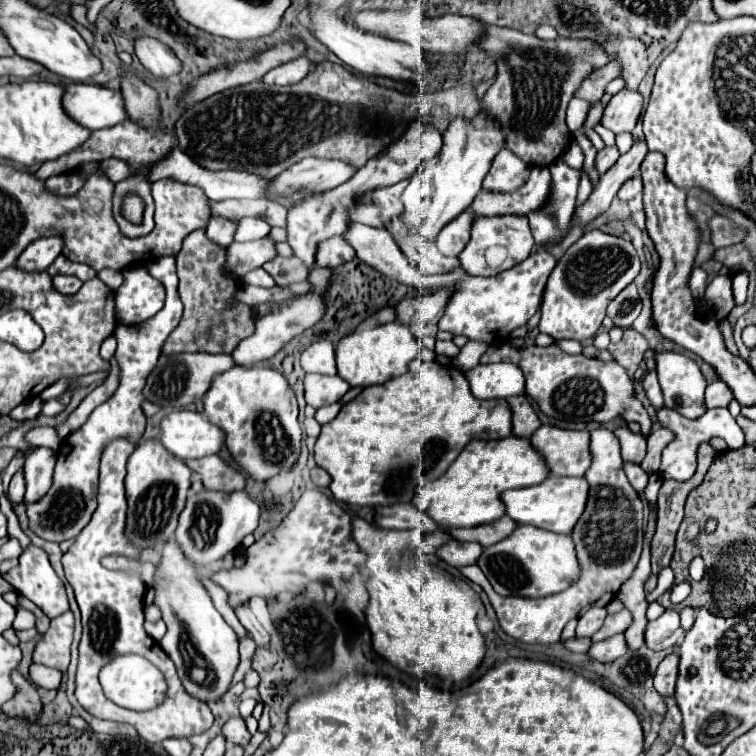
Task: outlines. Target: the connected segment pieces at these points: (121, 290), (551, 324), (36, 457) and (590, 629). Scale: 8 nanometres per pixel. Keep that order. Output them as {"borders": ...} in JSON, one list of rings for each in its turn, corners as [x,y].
{"borders":[[[[144,267],[124,271],[124,283],[114,291],[116,317],[124,325],[134,325],[156,315],[164,305],[164,289]]],[[[598,229],[586,231],[554,267],[544,297],[542,297],[542,319],[540,333],[550,335],[554,341],[576,339],[586,341],[596,335],[606,317],[608,303],[634,281],[640,271],[636,249],[630,241],[614,235],[606,235]]],[[[38,447],[32,453],[28,453],[24,463],[24,479],[26,479],[26,503],[34,503],[40,497],[44,497],[52,487],[52,473],[56,465],[56,453]]],[[[590,607],[580,619],[576,627],[576,637],[592,637],[604,623],[606,609],[604,607]]]]}

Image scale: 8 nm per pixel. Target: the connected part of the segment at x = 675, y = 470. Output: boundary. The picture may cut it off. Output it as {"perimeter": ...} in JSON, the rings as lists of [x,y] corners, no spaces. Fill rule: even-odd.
{"perimeter":[[[662,409],[662,413],[658,413],[658,419],[664,427],[672,429],[676,433],[676,439],[672,443],[668,443],[662,451],[662,465],[660,469],[668,469],[672,471],[672,479],[678,481],[686,481],[694,475],[696,469],[696,449],[700,443],[712,439],[712,437],[722,437],[730,449],[738,449],[744,445],[744,433],[740,429],[736,419],[730,415],[728,409],[708,409],[702,417],[698,419],[686,419],[680,413],[674,413],[670,409]]]}

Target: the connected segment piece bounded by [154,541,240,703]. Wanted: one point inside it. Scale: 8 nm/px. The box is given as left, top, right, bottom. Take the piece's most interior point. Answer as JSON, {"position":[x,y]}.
{"position":[204,648]}

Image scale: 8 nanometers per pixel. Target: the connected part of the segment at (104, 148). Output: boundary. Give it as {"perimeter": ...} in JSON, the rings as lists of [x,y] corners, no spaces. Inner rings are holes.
{"perimeter":[[[126,119],[126,121],[122,121],[122,123],[118,123],[118,125],[110,127],[110,129],[92,131],[92,133],[90,133],[90,137],[88,137],[88,141],[86,141],[84,145],[80,145],[78,149],[74,149],[72,153],[68,153],[68,155],[64,155],[64,157],[58,157],[58,159],[54,159],[54,161],[46,161],[46,163],[36,171],[36,175],[38,175],[40,179],[48,179],[48,177],[52,177],[52,175],[70,173],[70,171],[74,169],[74,157],[79,157],[79,165],[89,163],[91,161],[99,162],[112,157],[126,161],[126,163],[130,165],[130,169],[132,169],[132,175],[130,175],[128,179],[124,179],[124,181],[120,181],[120,183],[116,183],[116,185],[114,185],[112,198],[113,217],[116,220],[116,223],[118,223],[120,231],[122,231],[124,235],[128,235],[128,237],[140,237],[140,235],[148,235],[155,226],[155,204],[152,193],[150,193],[152,185],[146,178],[147,169],[152,167],[152,165],[156,165],[156,163],[160,163],[160,161],[162,161],[162,159],[164,159],[164,157],[166,157],[174,147],[176,147],[176,135],[166,133],[166,131],[162,131],[162,129],[146,129],[146,127],[134,125],[134,121]],[[128,191],[138,193],[138,195],[146,201],[144,221],[142,221],[140,225],[132,225],[130,221],[126,221],[126,219],[122,217],[122,199]]]}

